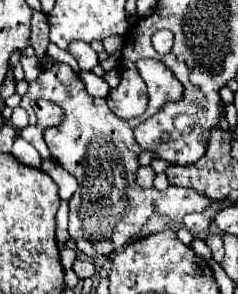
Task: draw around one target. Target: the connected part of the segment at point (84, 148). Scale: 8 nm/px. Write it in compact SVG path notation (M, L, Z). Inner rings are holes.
M55 61L47 71L41 69L39 77L29 83L29 91L21 97L21 107L29 113L31 125L37 123L31 109L33 99L47 99L59 105L65 113L57 127L45 129L45 143L51 157L79 183L79 189L69 199L69 235L77 243L77 249L87 257L97 259L109 255L113 249L119 251L129 241L137 239L141 227L161 203L169 203L169 219L177 223L181 223L185 215L201 213L213 205L213 199L205 193L190 188L169 187L165 191L141 189L135 181L141 147L137 147L137 141L133 139L131 125L113 115L105 99L91 97L85 91L85 83L79 73L69 65Z

